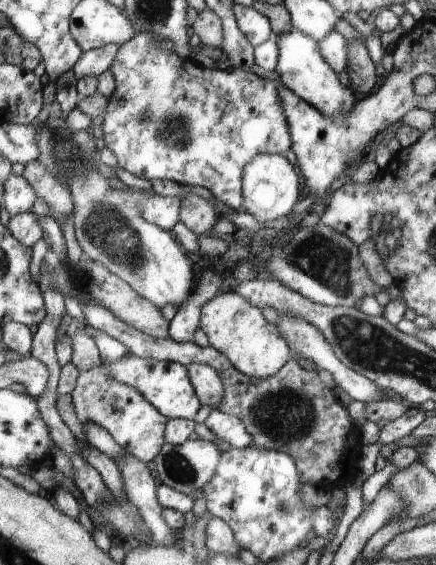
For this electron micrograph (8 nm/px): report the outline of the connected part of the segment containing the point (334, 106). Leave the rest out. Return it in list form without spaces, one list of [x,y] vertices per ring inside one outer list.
[[[295,27],[280,36],[274,35],[272,38],[278,44],[278,80],[288,90],[292,90],[294,94],[300,96],[301,100],[310,104],[312,108],[316,108],[318,112],[322,112],[324,116],[340,116],[340,114],[348,114],[352,110],[352,106],[358,102],[356,94],[351,88],[342,86],[337,73],[326,63],[326,60],[322,59],[316,41]]]

